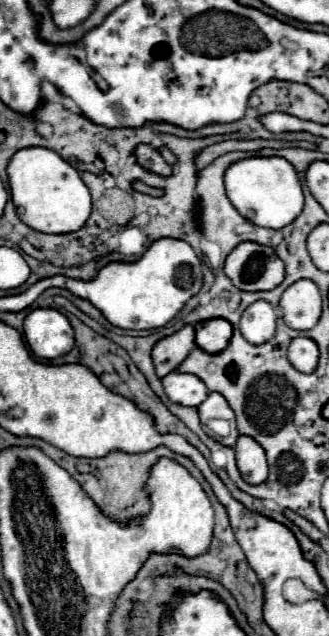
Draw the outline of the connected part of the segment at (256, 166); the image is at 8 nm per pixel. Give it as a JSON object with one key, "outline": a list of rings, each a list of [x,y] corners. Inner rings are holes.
{"outline":[[[251,157],[233,163],[225,173],[225,187],[233,207],[259,227],[283,229],[303,209],[303,189],[297,171],[281,157]]]}

